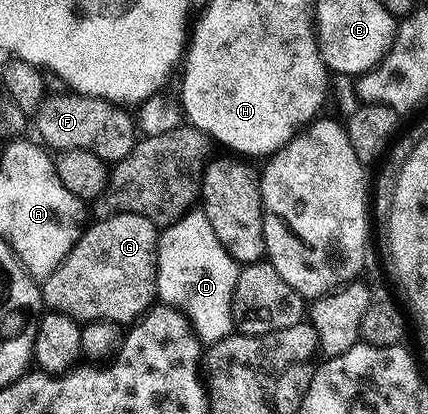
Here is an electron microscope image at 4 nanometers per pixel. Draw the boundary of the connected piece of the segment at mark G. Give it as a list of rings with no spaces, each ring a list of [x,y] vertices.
[[[112,214],[92,223],[70,248],[66,260],[42,282],[42,302],[49,311],[70,316],[78,323],[119,322],[131,324],[153,305],[156,298],[156,244],[158,228],[146,216]]]

